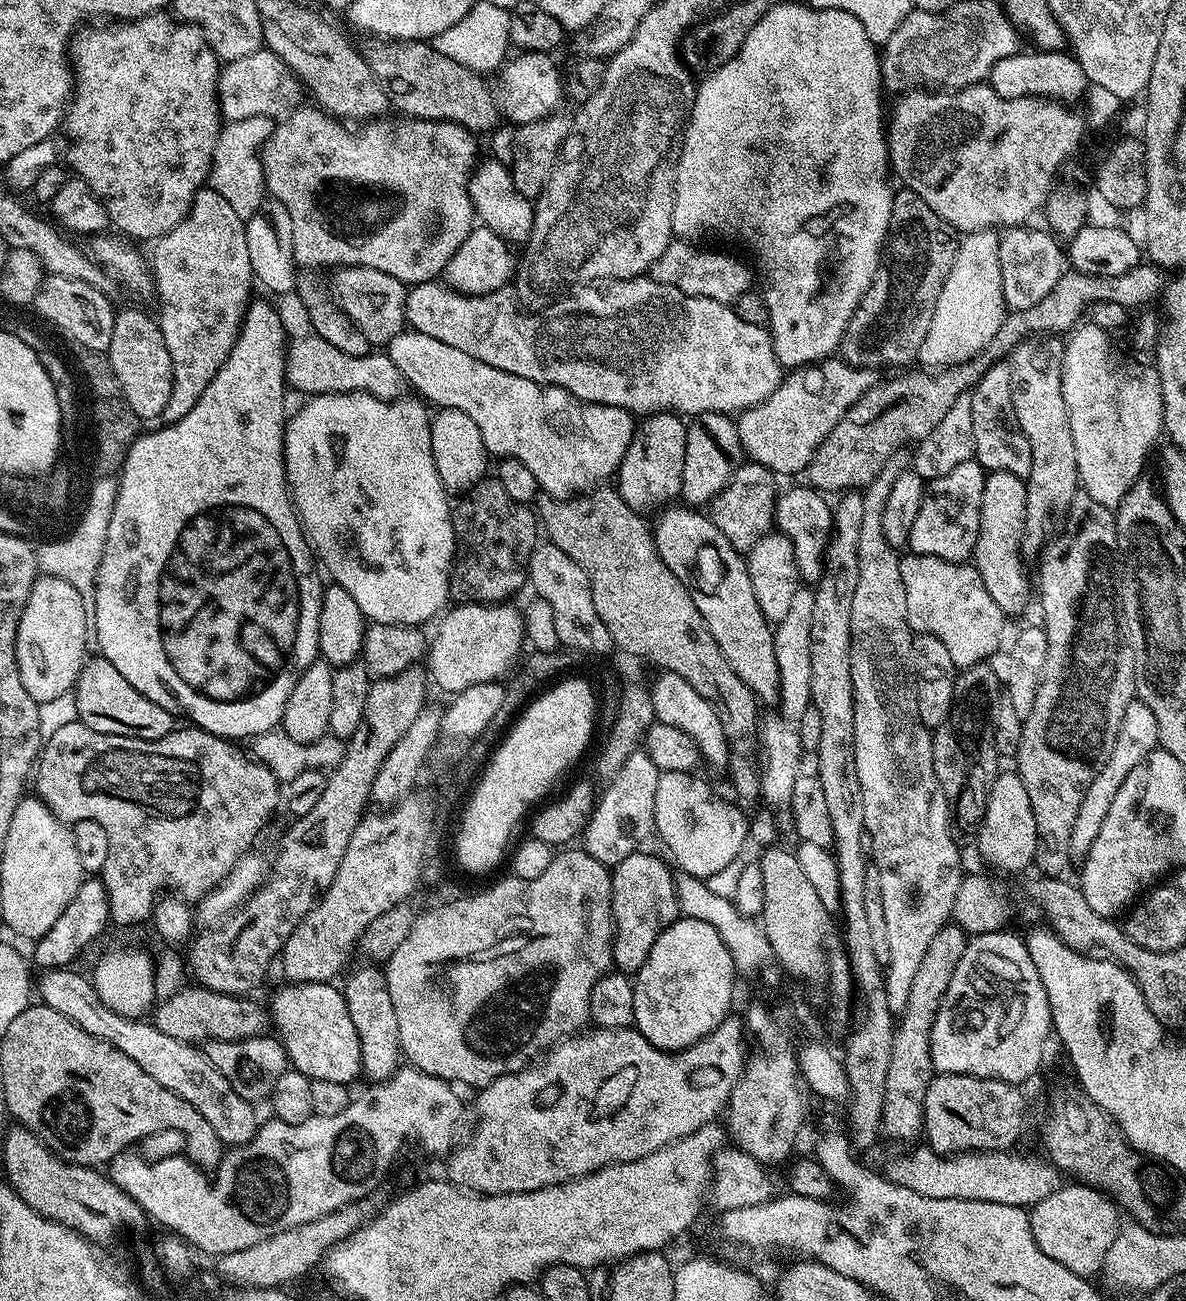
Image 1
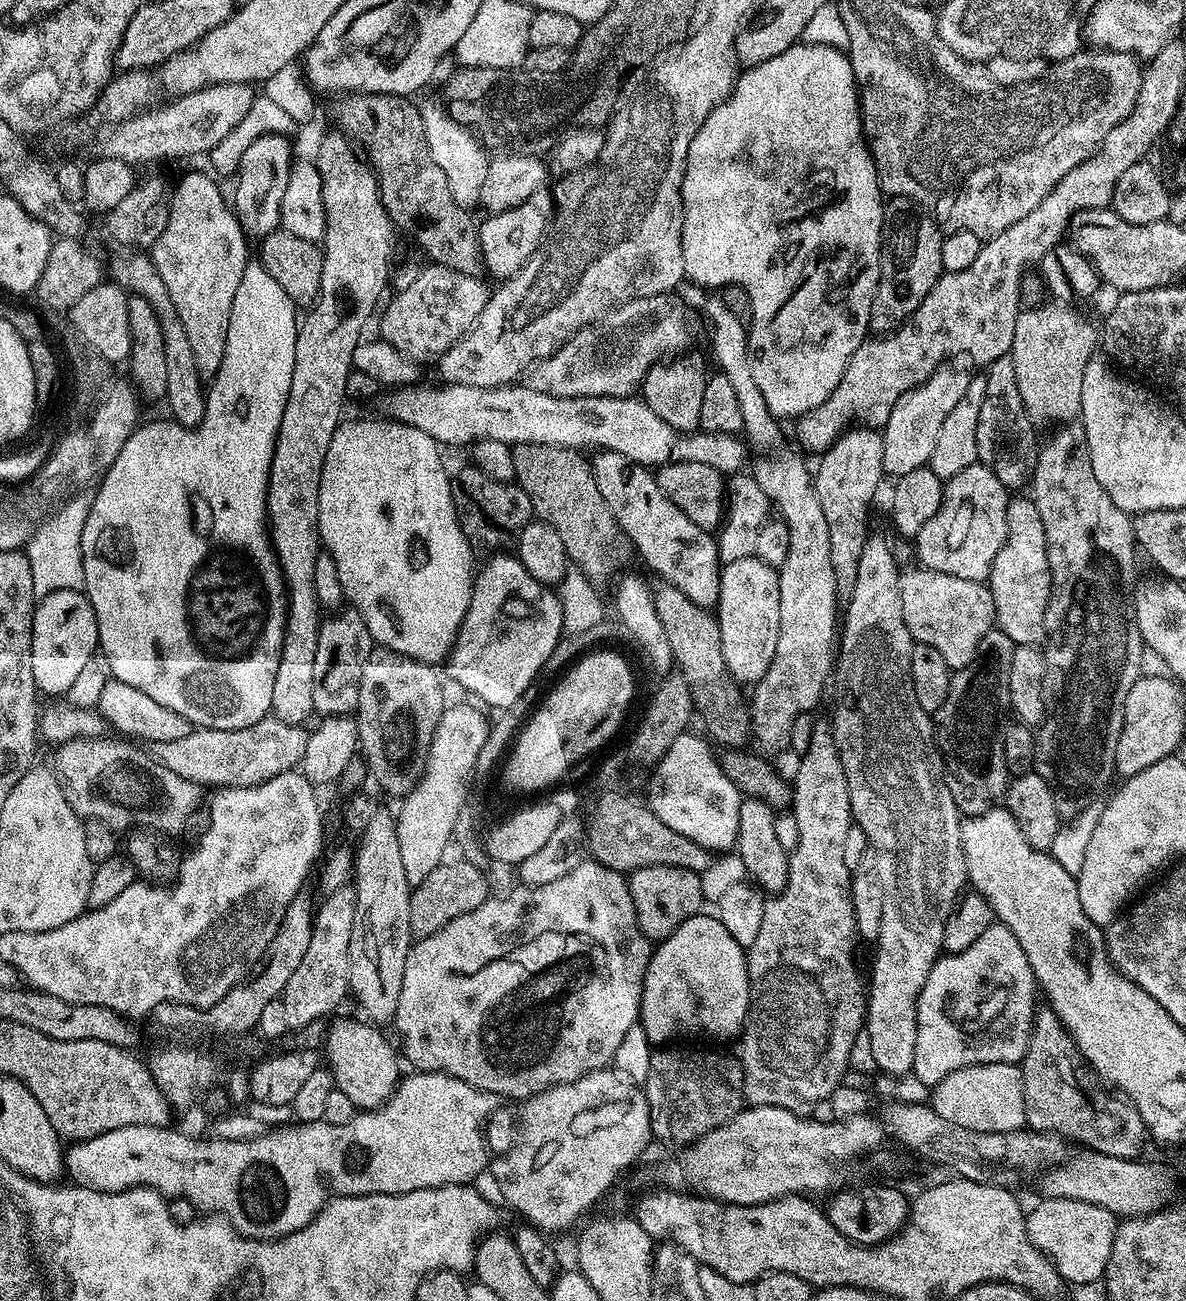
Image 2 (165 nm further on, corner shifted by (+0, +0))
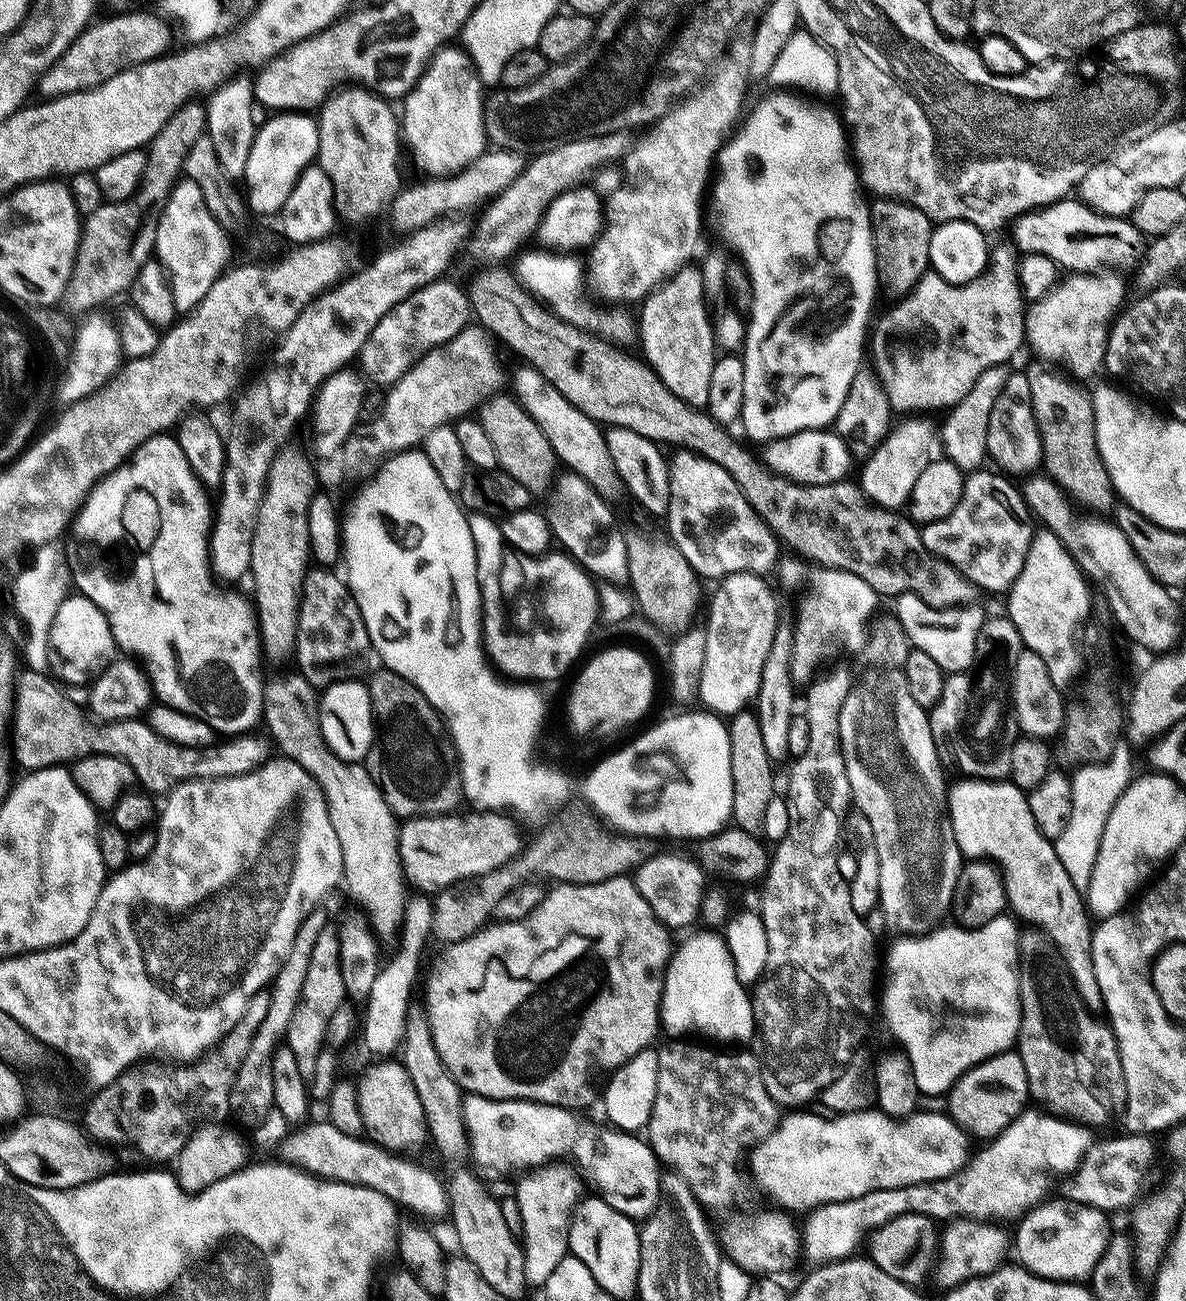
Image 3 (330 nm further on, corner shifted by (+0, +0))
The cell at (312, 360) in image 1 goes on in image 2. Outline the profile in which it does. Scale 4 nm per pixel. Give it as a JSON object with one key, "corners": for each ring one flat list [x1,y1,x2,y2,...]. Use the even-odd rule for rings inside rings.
{"corners":[[517,382,502,388,479,388,450,384,440,388,400,386,384,400,385,417,399,424,409,424,422,434,430,434,437,444,465,444,494,438,513,446,545,444,577,450,599,450,622,454,645,466,682,462,698,462,725,474,736,474,747,458,743,439,725,432,697,430,691,434,674,431,642,398,630,396,579,396,562,398,542,394]]}

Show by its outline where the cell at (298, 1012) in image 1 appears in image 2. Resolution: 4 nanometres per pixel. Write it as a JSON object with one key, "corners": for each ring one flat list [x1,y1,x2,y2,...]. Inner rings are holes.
{"corners":[[363,1019,335,1020,328,1024,326,1067,334,1078,336,1088,349,1096,350,1102,354,1102,358,1110,379,1108,391,1098,392,1091,402,1079,401,1057,397,1049,396,1052,392,1049,391,1042,380,1033,383,1031,379,1027]]}

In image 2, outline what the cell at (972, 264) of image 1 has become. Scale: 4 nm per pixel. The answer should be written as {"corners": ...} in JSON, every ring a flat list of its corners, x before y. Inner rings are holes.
{"corners":[[942,366,931,378,920,387,902,394,898,402,894,402,894,410,890,410,890,418,884,423,882,435,882,466,889,477,899,478,910,474,910,470,925,467,934,454,934,442,938,442,938,434,942,430,942,422,958,406,962,394,966,394,969,373,959,372,953,366]]}

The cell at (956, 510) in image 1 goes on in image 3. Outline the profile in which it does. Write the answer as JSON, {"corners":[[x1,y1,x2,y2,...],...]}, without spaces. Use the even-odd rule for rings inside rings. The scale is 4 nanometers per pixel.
{"corners":[[977,470,969,472,964,477,962,498,946,518,938,518,938,522,930,522,920,528,920,537,926,546,938,558,950,562,971,582,981,593,1000,592,1007,593,1011,588,1014,578,1022,574,1022,562,1026,562,1026,552,1030,550,1032,534,1034,531,1034,517,1024,500,1024,493,1019,487,1011,484,1007,475,999,471,984,472]]}

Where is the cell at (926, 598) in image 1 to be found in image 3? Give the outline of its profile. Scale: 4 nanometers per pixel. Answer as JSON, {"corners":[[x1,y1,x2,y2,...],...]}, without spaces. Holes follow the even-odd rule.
{"corners":[[914,594,895,597,895,623,904,631,912,648,930,654,946,674,965,672,974,662,974,650,978,642,978,630,983,626,986,613,980,606,967,608,931,608]]}

